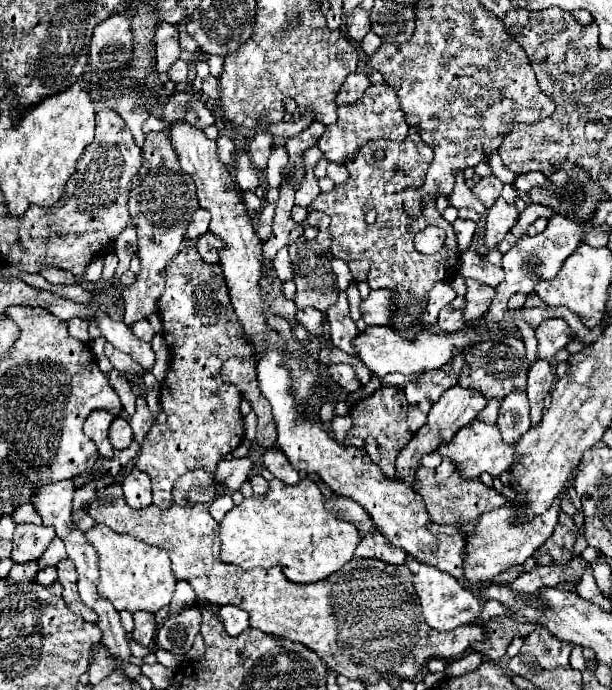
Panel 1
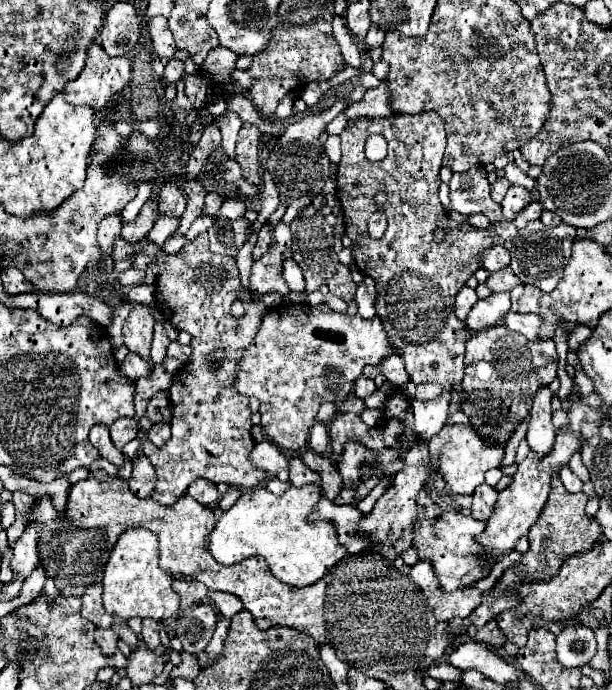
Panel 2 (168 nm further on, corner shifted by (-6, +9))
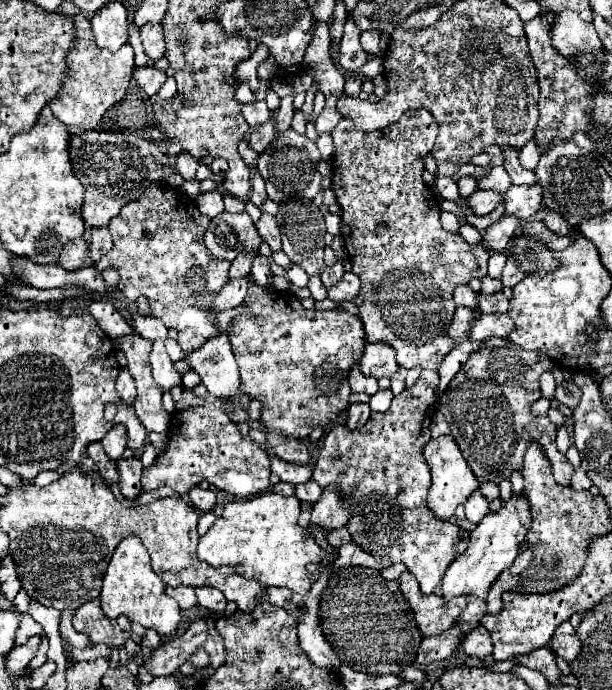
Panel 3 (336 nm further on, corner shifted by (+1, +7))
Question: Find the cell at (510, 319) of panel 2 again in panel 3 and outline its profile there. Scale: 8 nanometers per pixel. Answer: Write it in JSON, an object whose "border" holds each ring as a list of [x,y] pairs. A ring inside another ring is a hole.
{"border":[[[507,313],[477,315],[473,327],[469,329],[469,337],[477,341],[487,341],[491,337],[507,337],[511,329],[513,329],[513,321]]]}

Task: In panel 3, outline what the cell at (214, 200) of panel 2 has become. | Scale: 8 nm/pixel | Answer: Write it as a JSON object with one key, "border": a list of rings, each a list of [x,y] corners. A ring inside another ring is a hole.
{"border":[[[209,191],[209,193],[197,197],[197,207],[203,215],[215,217],[215,215],[223,213],[223,197],[219,191]]]}

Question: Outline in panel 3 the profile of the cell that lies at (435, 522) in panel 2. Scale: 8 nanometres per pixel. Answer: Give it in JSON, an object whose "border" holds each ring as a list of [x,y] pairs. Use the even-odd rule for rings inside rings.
{"border":[[[417,379],[411,387],[407,387],[401,395],[393,397],[389,411],[385,413],[371,413],[371,419],[365,423],[363,429],[347,429],[345,425],[333,425],[327,435],[323,437],[323,447],[319,451],[313,479],[319,487],[337,485],[343,507],[351,509],[351,519],[345,523],[353,541],[375,557],[389,557],[391,563],[405,563],[407,571],[411,571],[419,587],[425,595],[431,595],[439,585],[447,571],[447,567],[467,549],[469,531],[461,529],[455,523],[437,521],[427,507],[428,490],[431,485],[430,469],[423,457],[423,447],[431,439],[431,417],[435,415],[435,389]]]}

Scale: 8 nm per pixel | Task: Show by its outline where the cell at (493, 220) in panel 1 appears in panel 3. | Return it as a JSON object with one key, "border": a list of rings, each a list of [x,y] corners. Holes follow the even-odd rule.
{"border":[[[511,185],[505,193],[505,213],[515,215],[519,219],[533,217],[543,205],[543,189],[541,185]]]}

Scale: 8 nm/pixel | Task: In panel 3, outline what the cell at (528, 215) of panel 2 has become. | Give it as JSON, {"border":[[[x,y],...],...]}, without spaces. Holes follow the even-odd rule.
{"border":[[[503,215],[499,221],[495,221],[491,227],[485,229],[483,233],[483,243],[489,251],[501,253],[509,247],[511,237],[515,233],[515,229],[521,225],[521,221],[513,215]]]}

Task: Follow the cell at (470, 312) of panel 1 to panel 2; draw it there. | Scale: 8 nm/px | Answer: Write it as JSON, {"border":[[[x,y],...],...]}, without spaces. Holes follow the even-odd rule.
{"border":[[[504,267],[496,273],[492,273],[486,281],[486,287],[494,293],[494,291],[510,291],[512,287],[516,287],[520,283],[520,279],[512,273],[510,267]]]}

